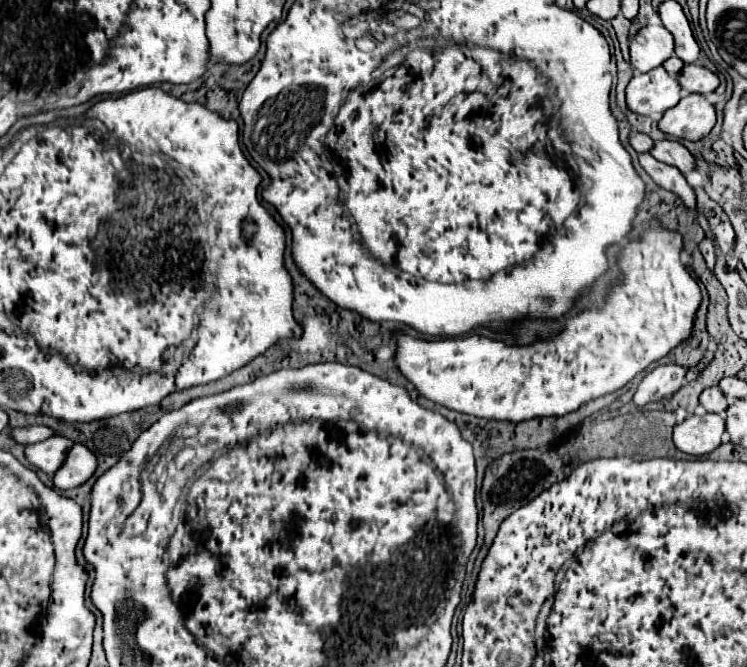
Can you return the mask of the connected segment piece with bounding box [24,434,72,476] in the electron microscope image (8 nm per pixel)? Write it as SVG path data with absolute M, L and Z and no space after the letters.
M54 434L38 444L26 444L24 456L32 466L36 466L44 474L52 476L56 472L56 468L62 464L70 446L72 446L72 440L66 440L58 434Z

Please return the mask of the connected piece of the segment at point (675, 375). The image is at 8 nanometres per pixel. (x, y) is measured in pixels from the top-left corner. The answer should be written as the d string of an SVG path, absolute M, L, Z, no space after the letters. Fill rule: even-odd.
M676 364L658 366L644 376L632 402L636 406L646 406L648 402L660 402L662 398L672 396L680 390L684 376L686 376L686 368L682 366L676 366Z

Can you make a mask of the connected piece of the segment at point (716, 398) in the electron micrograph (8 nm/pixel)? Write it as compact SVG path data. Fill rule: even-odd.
M708 388L700 394L700 404L706 408L706 412L716 412L716 414L724 414L724 410L728 408L728 400L726 396L722 396L720 388Z

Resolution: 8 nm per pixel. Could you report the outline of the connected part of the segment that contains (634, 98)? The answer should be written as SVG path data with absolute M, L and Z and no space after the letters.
M662 66L634 76L626 86L626 104L636 114L658 114L680 100L680 84Z

